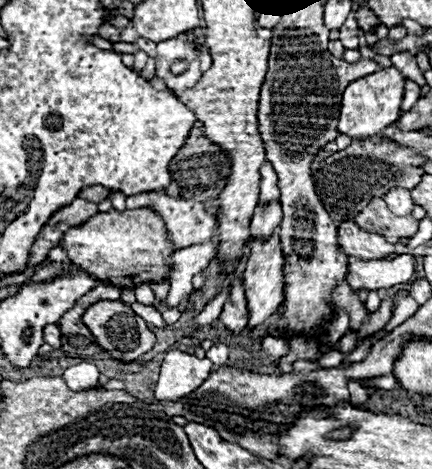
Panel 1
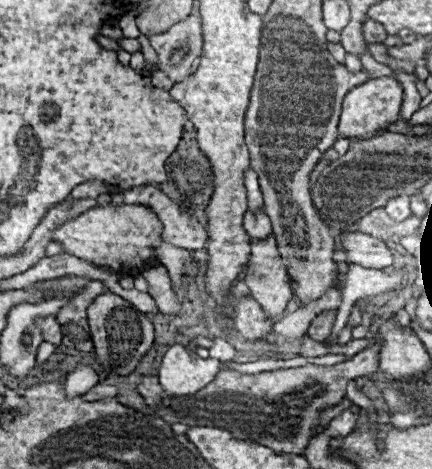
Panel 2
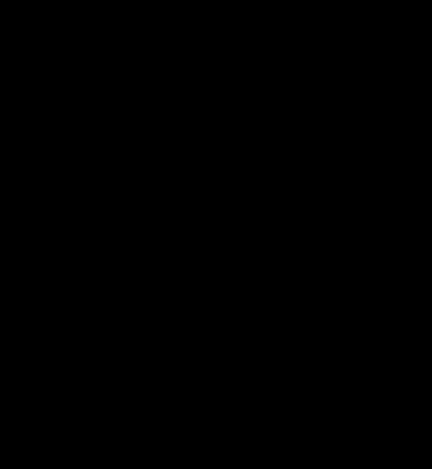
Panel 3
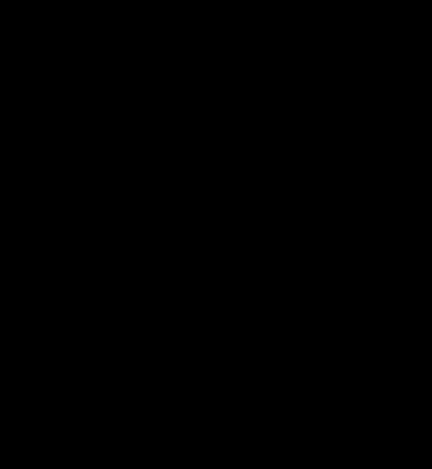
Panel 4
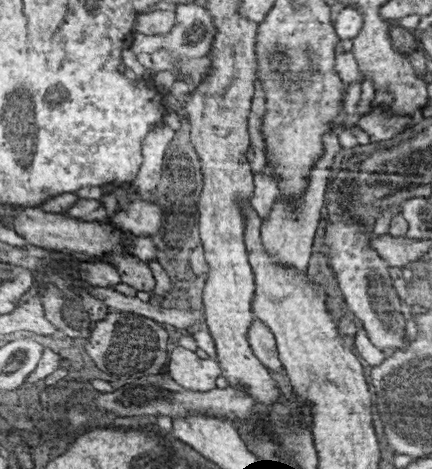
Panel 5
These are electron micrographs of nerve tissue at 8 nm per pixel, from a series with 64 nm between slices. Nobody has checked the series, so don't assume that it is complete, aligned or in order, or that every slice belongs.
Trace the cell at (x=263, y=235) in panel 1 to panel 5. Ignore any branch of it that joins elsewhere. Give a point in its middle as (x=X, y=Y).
(x=266, y=189)

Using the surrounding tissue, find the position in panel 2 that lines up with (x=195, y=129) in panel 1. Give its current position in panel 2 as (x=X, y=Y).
(x=190, y=129)

